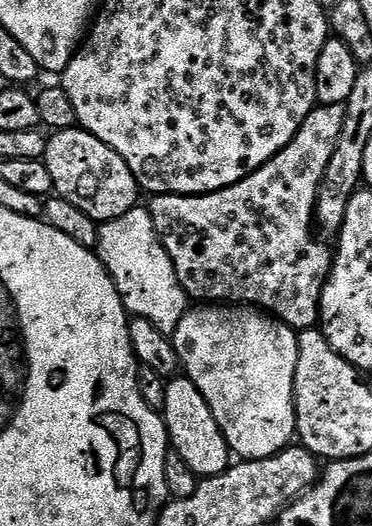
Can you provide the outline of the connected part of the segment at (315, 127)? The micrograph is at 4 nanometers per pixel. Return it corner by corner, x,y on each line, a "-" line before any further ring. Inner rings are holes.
317,105
311,115
303,119
303,127
299,127
288,147
231,187
200,195
163,193
148,202
155,231
190,299
197,303
256,306
298,331
318,324
321,292
333,270
334,250
330,246
328,249
320,236
313,237
317,188
331,160
331,151
335,151
335,139
339,139
339,131
343,131
344,114
344,105

